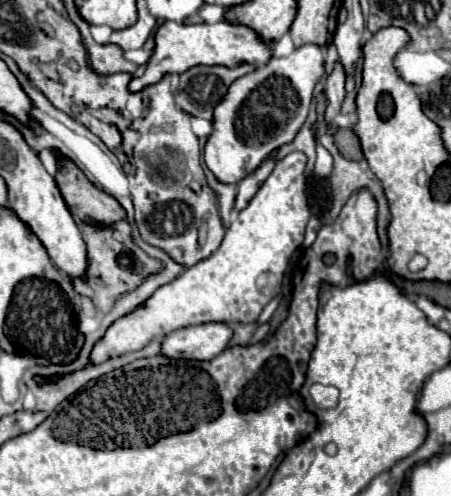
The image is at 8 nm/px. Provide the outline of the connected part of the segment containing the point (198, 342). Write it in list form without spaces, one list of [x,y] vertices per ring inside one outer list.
[[[204,322],[198,326],[184,326],[164,338],[162,354],[168,354],[168,358],[208,360],[218,356],[228,346],[232,334],[232,324],[226,322]]]

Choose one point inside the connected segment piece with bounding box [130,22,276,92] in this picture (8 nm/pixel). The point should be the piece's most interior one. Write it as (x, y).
(178, 46)

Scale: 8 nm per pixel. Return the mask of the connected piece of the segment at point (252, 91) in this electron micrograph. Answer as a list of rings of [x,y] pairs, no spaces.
[[[300,46],[286,58],[272,58],[266,66],[238,78],[214,110],[214,132],[206,142],[204,162],[220,182],[240,182],[248,170],[256,170],[268,150],[292,142],[308,116],[312,92],[324,76],[320,46]]]

